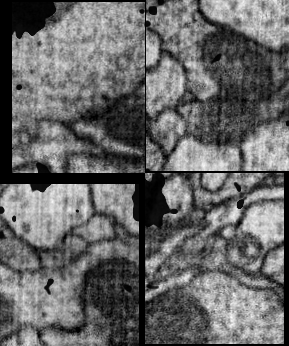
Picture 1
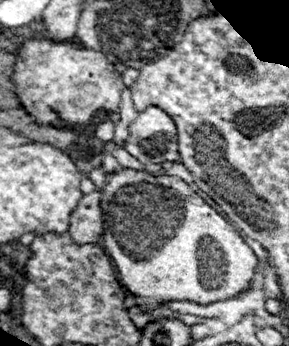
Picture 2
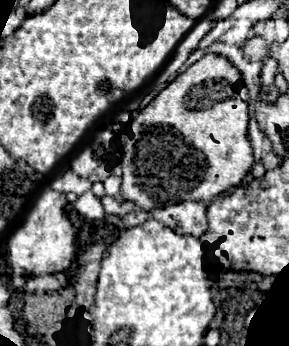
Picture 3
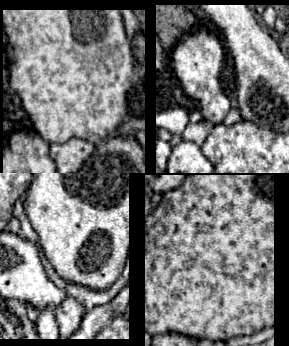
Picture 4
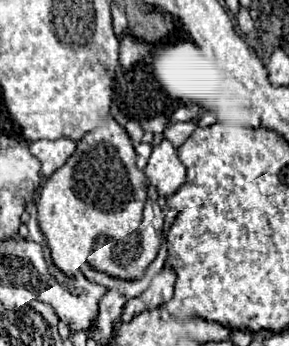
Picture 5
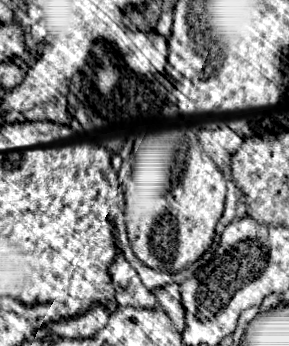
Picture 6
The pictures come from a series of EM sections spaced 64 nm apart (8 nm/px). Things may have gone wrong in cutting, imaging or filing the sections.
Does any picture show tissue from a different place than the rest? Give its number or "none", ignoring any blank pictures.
1

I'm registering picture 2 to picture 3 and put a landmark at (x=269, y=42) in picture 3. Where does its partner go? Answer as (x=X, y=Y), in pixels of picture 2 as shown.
(x=254, y=322)

